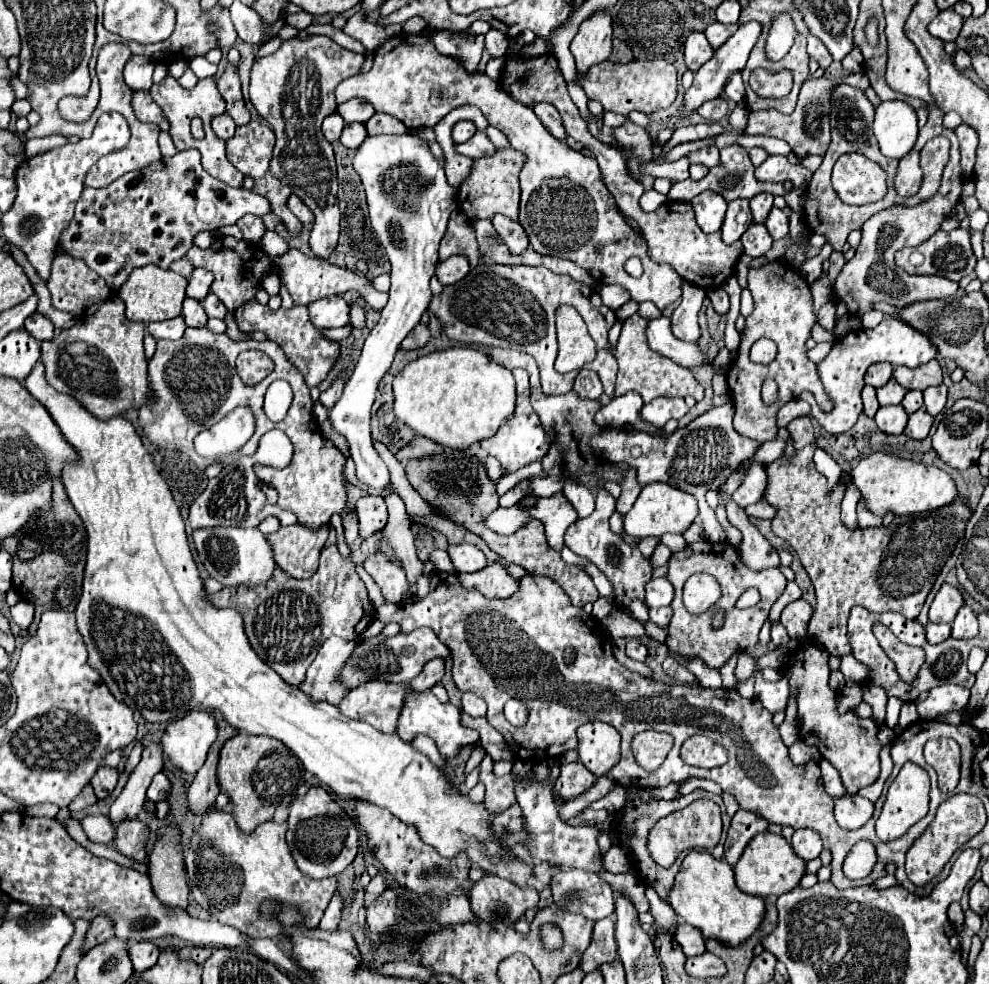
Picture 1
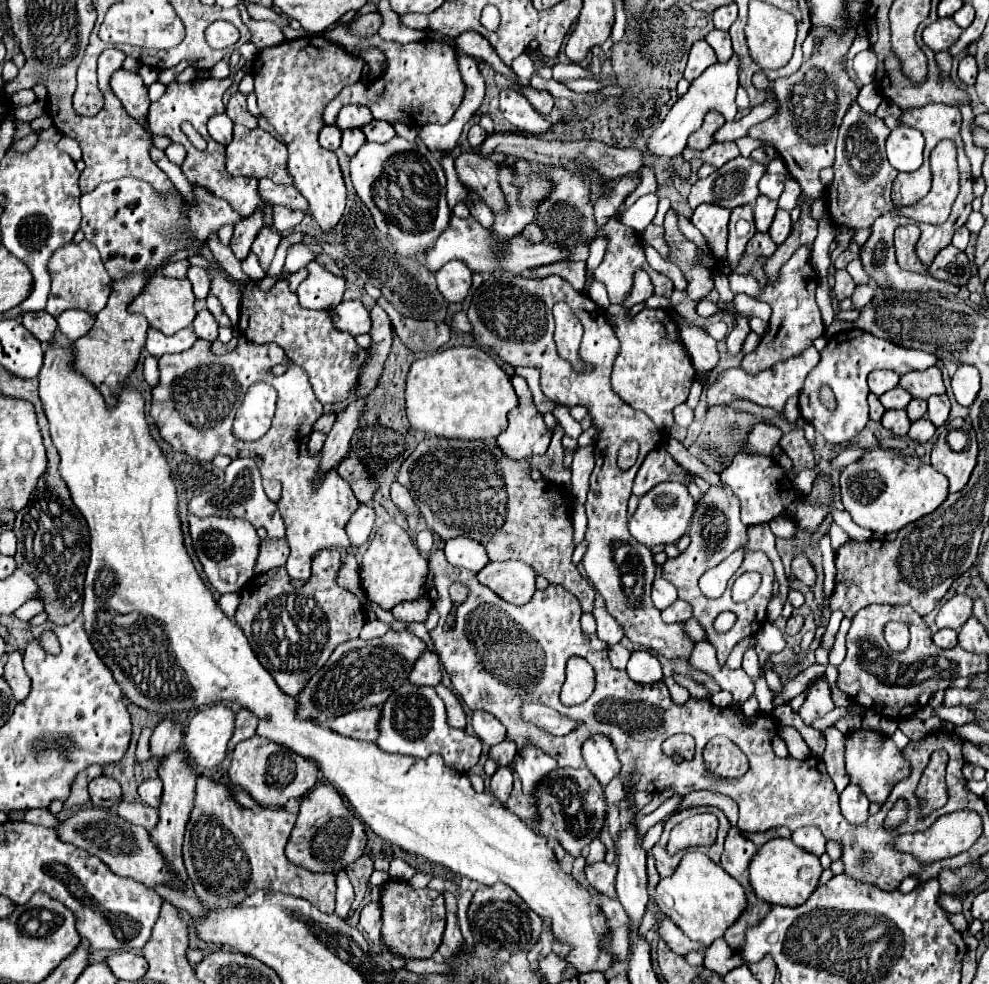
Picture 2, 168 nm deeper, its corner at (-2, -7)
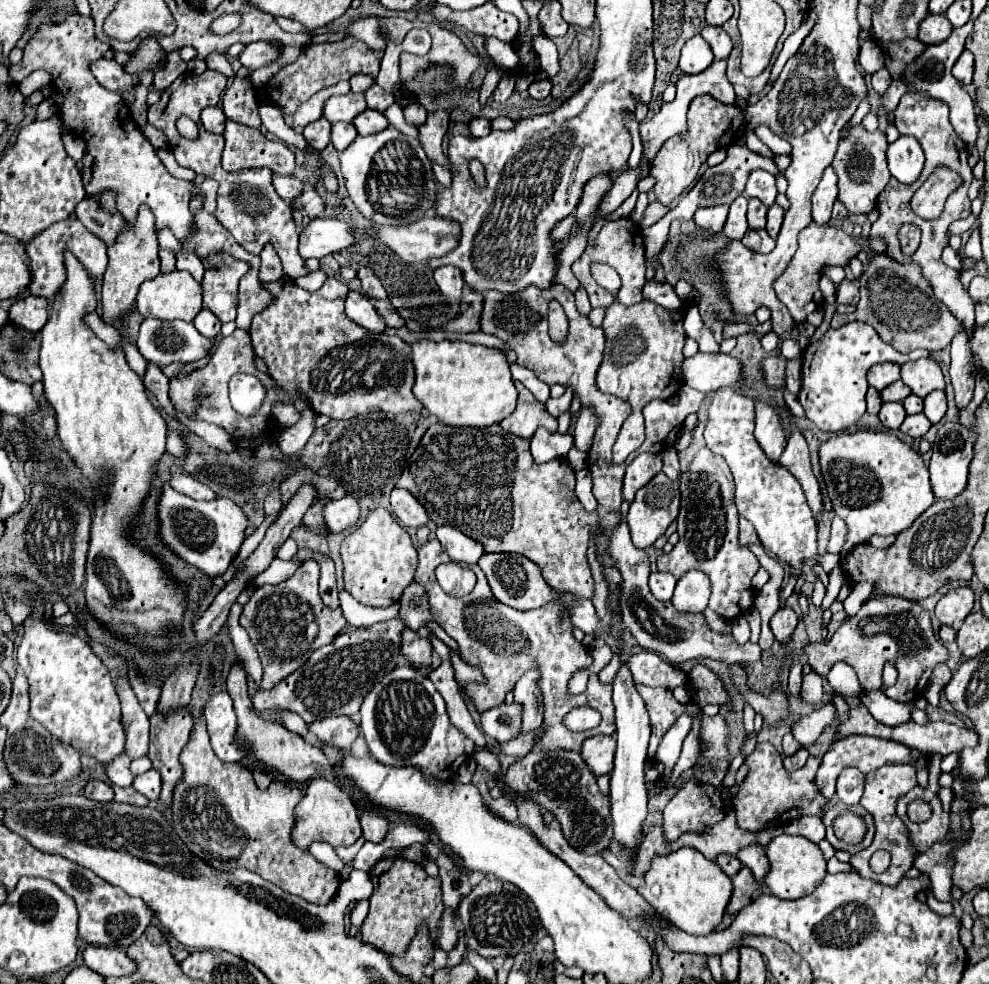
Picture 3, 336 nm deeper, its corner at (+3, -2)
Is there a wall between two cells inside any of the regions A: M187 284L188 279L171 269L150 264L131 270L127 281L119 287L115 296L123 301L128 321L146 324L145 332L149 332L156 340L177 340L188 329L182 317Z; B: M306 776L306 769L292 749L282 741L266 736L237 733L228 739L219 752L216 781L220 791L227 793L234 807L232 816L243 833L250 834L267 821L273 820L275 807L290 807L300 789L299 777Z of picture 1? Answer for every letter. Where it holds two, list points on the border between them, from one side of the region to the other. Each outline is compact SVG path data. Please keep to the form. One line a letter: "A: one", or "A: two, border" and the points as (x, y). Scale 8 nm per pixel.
A: two, border (181, 315), (178, 314), (164, 320), (153, 320), (146, 324)
B: one

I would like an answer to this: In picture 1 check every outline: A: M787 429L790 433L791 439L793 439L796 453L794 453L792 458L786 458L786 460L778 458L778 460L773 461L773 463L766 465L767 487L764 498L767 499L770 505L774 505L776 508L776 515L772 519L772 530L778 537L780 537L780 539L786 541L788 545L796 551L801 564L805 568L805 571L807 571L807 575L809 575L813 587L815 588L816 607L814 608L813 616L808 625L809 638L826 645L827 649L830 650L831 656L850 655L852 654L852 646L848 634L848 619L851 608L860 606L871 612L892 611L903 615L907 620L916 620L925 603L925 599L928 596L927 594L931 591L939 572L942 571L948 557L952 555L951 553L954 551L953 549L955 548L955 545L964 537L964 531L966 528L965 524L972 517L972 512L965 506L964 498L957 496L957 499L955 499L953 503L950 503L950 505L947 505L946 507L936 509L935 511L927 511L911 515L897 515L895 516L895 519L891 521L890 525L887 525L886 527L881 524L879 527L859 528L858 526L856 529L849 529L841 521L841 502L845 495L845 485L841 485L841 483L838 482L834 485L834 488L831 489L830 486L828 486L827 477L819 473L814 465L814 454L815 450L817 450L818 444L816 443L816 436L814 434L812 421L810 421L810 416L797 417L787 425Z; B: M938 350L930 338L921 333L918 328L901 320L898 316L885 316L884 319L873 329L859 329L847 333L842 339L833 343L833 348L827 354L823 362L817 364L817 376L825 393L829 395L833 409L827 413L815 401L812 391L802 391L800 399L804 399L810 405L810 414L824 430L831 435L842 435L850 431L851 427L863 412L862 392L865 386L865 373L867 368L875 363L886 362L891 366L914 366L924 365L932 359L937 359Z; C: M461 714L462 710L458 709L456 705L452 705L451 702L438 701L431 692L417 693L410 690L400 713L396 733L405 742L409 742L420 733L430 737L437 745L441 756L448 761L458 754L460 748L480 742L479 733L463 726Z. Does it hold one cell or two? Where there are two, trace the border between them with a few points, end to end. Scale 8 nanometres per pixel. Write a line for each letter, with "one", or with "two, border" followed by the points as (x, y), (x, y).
A: one
B: one
C: one

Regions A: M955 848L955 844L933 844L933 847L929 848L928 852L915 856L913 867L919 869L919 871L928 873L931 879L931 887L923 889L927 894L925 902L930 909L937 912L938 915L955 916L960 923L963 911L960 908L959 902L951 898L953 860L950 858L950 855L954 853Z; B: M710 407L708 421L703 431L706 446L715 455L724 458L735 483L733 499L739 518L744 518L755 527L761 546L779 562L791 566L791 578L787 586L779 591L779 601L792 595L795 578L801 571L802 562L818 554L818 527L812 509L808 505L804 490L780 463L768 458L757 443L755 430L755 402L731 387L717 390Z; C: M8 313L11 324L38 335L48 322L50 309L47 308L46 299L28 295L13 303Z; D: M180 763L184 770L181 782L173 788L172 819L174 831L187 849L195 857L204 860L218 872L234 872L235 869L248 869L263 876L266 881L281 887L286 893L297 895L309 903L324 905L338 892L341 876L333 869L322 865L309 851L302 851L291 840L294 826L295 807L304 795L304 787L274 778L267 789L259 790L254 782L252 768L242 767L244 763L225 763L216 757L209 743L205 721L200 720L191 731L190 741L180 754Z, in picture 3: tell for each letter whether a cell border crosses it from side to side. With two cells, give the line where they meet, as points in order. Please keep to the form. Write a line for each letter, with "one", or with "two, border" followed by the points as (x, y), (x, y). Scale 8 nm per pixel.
A: two, border (931, 887), (931, 892), (936, 898), (942, 901), (946, 900), (953, 906), (953, 915)
B: one
C: one
D: one

